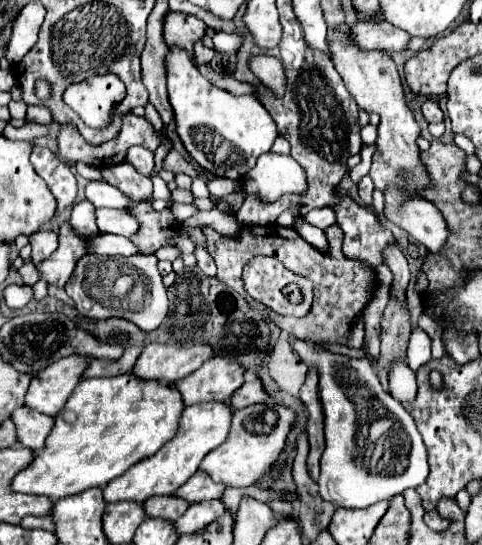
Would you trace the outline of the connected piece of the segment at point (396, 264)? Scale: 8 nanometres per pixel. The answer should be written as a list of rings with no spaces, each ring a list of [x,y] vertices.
[[[395,242],[395,244],[389,244],[389,248],[385,250],[385,260],[383,260],[383,264],[391,270],[391,274],[393,274],[393,292],[399,296],[399,298],[403,298],[405,296],[405,286],[409,284],[409,266],[407,266],[407,258],[405,258],[405,254],[403,254],[403,250],[401,250],[401,246]]]

